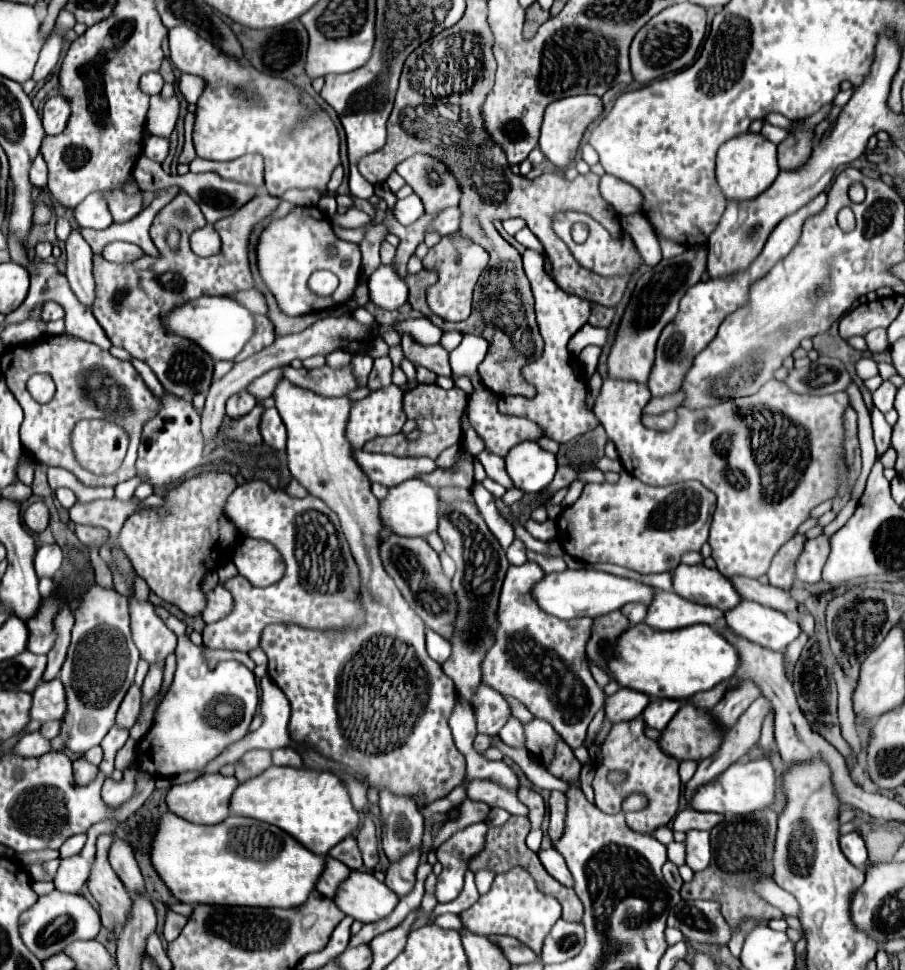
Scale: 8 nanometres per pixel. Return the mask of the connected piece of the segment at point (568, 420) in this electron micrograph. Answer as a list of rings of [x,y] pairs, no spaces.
[[[526,249],[522,255],[522,261],[526,276],[532,284],[534,300],[536,300],[536,320],[540,326],[540,334],[544,338],[544,352],[540,358],[528,362],[522,368],[524,380],[536,388],[536,396],[532,399],[522,396],[500,398],[498,410],[504,416],[520,416],[520,418],[526,418],[526,420],[538,424],[542,428],[544,436],[562,444],[562,442],[568,442],[576,436],[590,432],[592,428],[596,428],[600,424],[596,420],[596,416],[592,412],[586,412],[586,408],[584,408],[586,380],[580,374],[576,358],[570,356],[568,348],[566,348],[568,340],[588,322],[592,304],[574,294],[566,294],[562,288],[558,288],[554,282],[550,282],[550,276],[544,272],[544,260],[538,252]]]

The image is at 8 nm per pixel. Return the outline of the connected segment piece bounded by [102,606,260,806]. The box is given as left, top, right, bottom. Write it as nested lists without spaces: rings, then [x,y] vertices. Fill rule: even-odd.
[[[156,606],[156,612],[164,616],[164,622],[178,636],[176,648],[178,666],[174,682],[166,698],[158,706],[150,732],[144,736],[144,740],[138,742],[136,768],[126,770],[122,782],[110,778],[104,780],[102,800],[112,806],[122,804],[132,796],[136,772],[140,770],[148,772],[150,776],[168,776],[168,778],[188,770],[202,770],[222,750],[226,750],[230,744],[246,736],[260,700],[256,678],[244,664],[236,660],[224,660],[218,662],[214,670],[210,670],[208,660],[204,656],[204,648],[194,646],[186,636],[186,624],[160,606]]]

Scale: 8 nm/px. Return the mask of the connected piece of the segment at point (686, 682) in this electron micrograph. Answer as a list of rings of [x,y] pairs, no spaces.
[[[642,622],[630,626],[628,632],[620,636],[610,672],[620,686],[642,690],[648,696],[688,700],[698,692],[712,690],[720,682],[734,678],[738,666],[738,650],[708,624],[694,624],[676,632],[656,632]]]

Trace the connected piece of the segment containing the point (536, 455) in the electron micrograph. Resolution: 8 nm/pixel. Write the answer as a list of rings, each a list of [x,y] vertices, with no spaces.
[[[520,442],[506,456],[506,470],[516,488],[524,492],[542,492],[556,474],[556,456],[542,450],[536,442]]]

